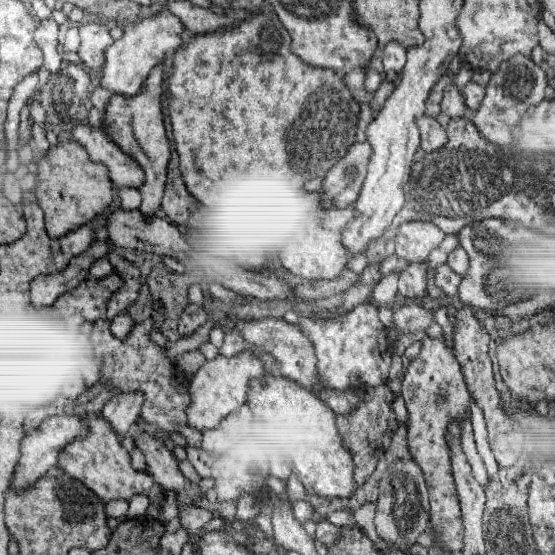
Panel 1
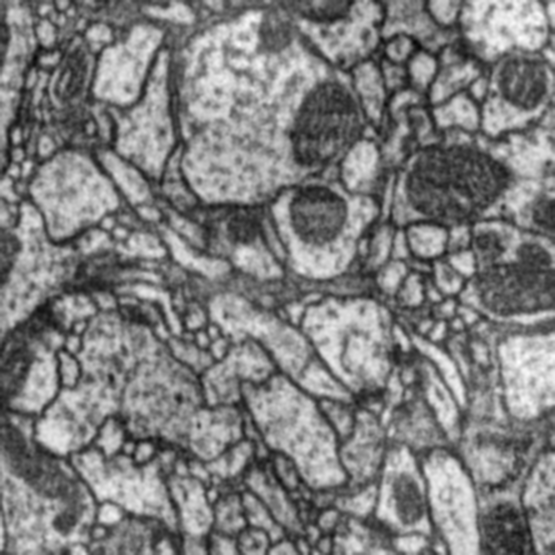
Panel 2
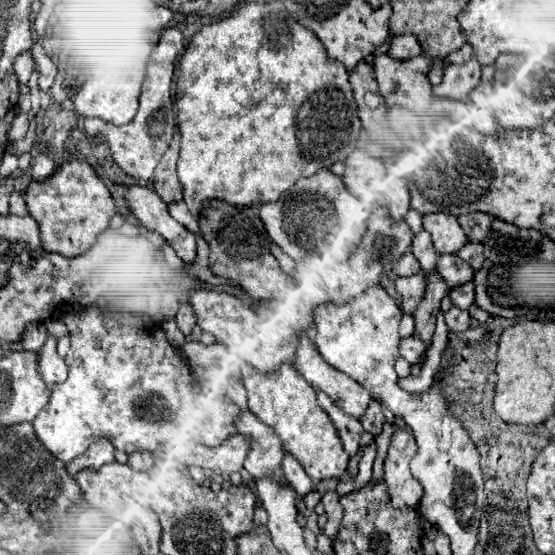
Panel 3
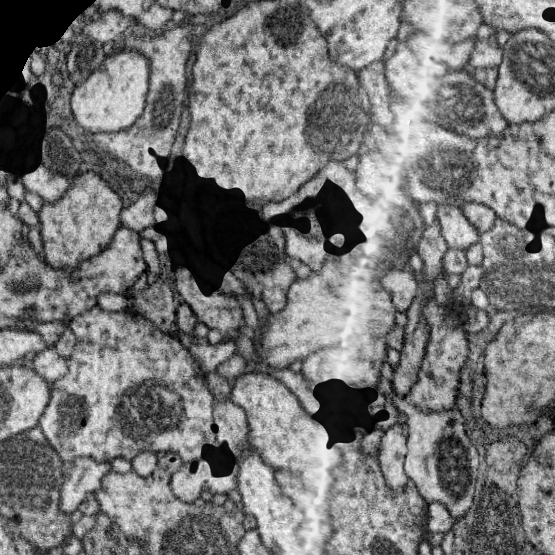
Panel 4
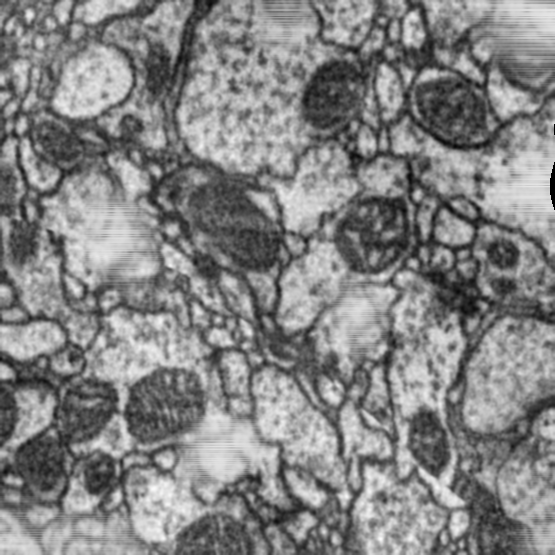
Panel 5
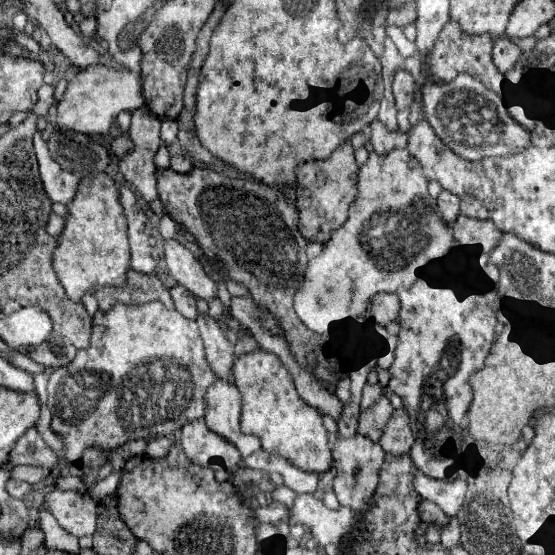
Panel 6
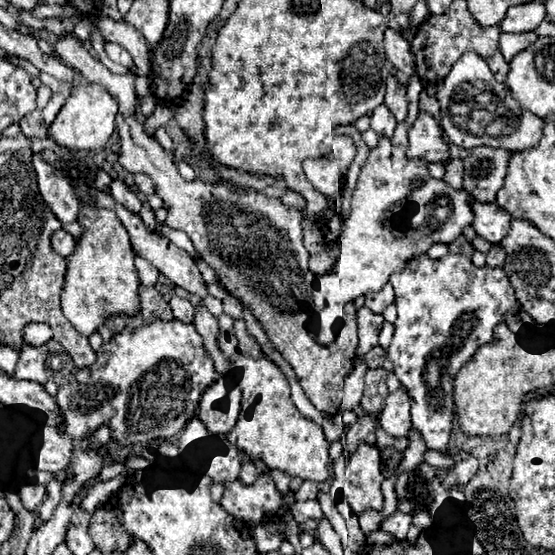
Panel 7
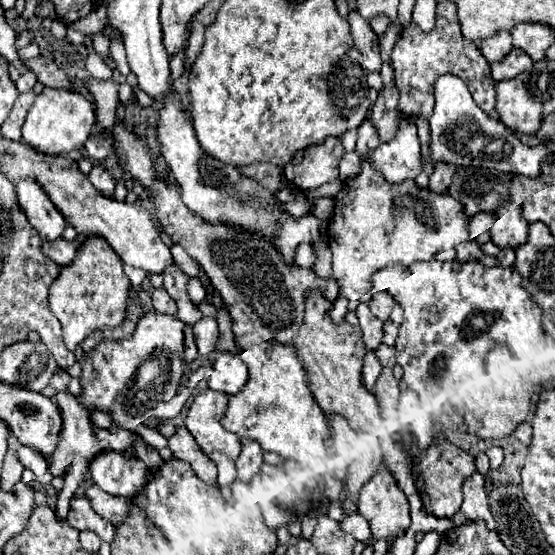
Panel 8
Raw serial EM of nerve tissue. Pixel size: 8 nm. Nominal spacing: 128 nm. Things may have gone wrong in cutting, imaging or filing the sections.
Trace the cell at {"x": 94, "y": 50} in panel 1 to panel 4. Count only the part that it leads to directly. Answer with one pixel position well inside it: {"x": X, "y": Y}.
{"x": 112, "y": 25}

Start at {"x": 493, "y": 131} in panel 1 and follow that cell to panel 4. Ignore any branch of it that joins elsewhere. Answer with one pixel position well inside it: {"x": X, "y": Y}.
{"x": 533, "y": 81}

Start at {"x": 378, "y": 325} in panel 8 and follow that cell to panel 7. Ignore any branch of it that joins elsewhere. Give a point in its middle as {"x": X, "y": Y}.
{"x": 369, "y": 325}

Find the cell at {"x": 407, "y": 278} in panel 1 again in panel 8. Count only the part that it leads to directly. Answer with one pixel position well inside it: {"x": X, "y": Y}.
{"x": 382, "y": 303}

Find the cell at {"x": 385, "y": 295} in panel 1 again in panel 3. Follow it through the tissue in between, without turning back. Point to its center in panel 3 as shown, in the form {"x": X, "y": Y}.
{"x": 408, "y": 265}

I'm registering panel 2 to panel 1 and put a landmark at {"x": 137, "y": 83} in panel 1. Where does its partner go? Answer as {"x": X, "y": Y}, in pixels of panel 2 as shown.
{"x": 137, "y": 83}

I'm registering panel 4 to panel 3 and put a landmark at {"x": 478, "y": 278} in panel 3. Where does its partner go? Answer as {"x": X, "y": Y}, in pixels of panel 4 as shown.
{"x": 474, "y": 275}

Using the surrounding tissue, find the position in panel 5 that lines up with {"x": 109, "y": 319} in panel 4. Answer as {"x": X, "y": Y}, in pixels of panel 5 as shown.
{"x": 124, "y": 318}

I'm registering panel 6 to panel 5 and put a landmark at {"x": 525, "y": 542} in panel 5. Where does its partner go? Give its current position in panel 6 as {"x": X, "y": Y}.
{"x": 512, "y": 534}

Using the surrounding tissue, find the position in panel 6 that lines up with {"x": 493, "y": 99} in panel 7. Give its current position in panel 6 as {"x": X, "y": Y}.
{"x": 493, "y": 110}

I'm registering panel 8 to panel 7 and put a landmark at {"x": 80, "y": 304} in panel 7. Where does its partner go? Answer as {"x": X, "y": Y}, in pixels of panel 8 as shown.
{"x": 61, "y": 304}

